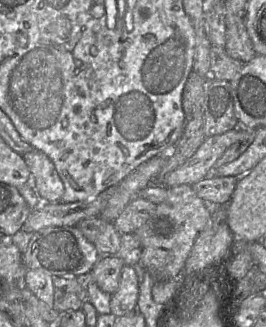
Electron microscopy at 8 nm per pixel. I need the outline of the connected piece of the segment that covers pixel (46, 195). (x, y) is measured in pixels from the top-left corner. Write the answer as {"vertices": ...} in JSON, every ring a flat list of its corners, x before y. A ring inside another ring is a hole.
{"vertices":[[38,149,23,155,32,175,32,184,40,198,49,203,59,203,64,193,64,184,53,162]]}

